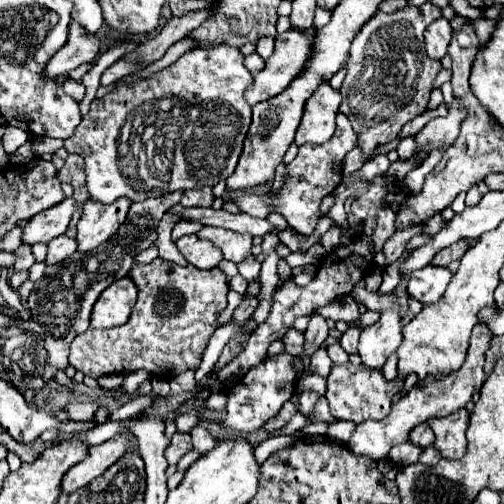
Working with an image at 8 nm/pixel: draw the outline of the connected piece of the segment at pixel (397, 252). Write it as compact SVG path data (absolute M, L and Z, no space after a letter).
M413 225L413 227L405 227L401 231L395 231L395 235L383 245L383 255L385 255L385 261L387 265L395 263L403 251L405 251L405 243L413 237L413 235L419 235L423 231L423 225Z

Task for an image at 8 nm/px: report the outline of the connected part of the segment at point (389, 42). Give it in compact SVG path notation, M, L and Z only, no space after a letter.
M431 3L405 7L395 13L379 11L355 37L347 61L347 75L339 89L343 99L339 111L351 121L359 135L359 149L367 157L371 157L377 145L393 141L407 121L425 111L431 83L441 71L441 63L427 59L423 51L423 31L439 17L439 7Z

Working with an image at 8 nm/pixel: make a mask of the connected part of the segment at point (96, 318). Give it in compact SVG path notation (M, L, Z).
M123 277L121 281L115 281L93 307L91 313L91 327L95 329L107 329L115 325L123 325L127 317L131 315L131 307L137 299L137 287L131 283L131 279Z

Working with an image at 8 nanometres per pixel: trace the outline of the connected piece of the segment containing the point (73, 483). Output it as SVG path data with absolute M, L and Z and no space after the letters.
M117 435L115 439L109 439L97 447L91 447L87 457L75 467L71 467L71 471L67 471L67 475L63 477L61 493L71 495L73 491L93 481L95 477L103 475L103 471L111 467L123 455L123 449L129 449L125 435Z

